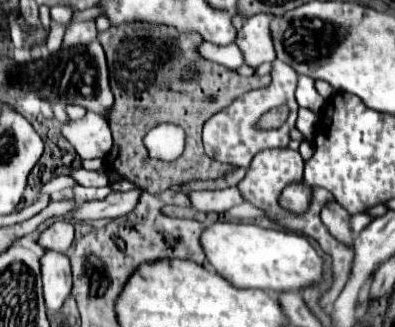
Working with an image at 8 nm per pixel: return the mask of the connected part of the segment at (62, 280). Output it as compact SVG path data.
M46 251L42 261L42 281L44 281L44 299L48 311L60 311L66 297L72 291L72 275L70 261L66 255L56 251Z

